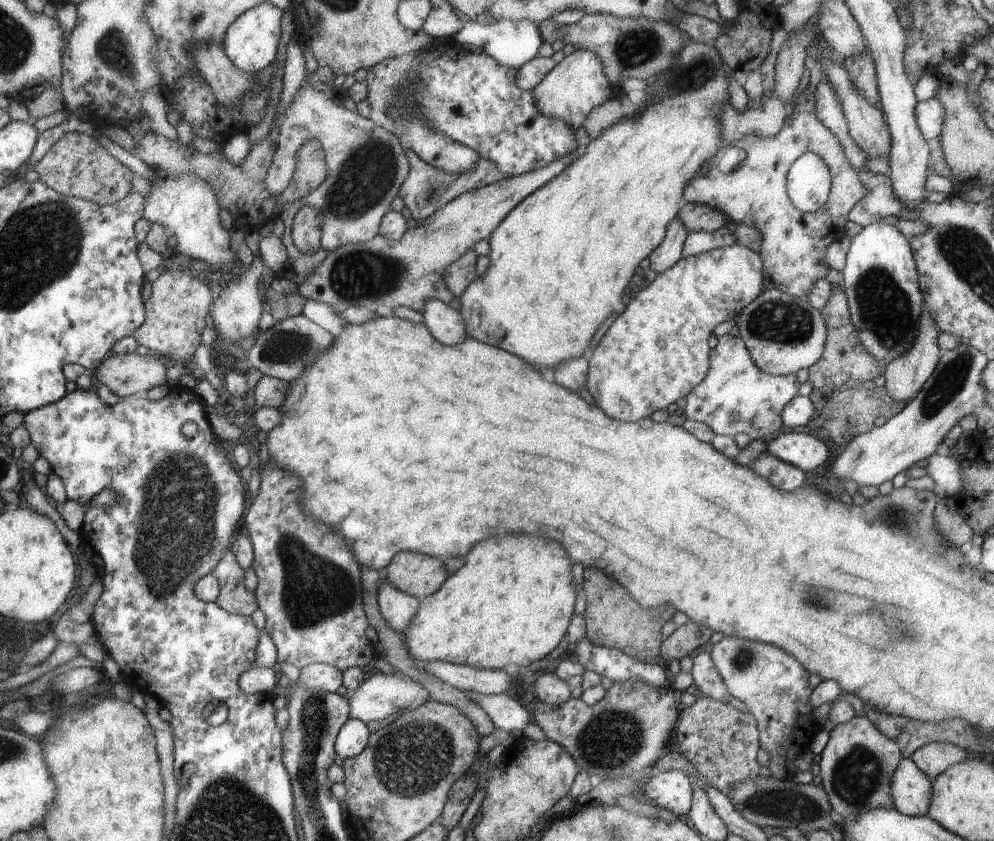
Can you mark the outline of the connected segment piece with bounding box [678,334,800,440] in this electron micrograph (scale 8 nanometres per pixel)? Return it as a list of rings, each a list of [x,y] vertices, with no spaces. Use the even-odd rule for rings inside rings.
[[[724,334],[712,341],[711,354],[709,354],[711,367],[704,374],[703,380],[697,383],[691,391],[685,395],[685,407],[678,413],[683,414],[687,419],[702,422],[707,425],[715,435],[735,436],[738,432],[747,434],[750,440],[760,439],[767,434],[773,434],[779,430],[782,424],[780,417],[781,409],[791,398],[797,395],[797,388],[800,383],[795,373],[786,375],[770,375],[757,368],[751,360],[749,351],[739,337],[732,337]]]

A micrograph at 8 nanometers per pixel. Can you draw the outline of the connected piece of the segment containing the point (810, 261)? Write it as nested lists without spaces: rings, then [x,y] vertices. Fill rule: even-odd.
[[[814,91],[801,93],[800,102],[791,106],[785,117],[783,126],[777,134],[768,139],[761,138],[754,133],[739,139],[733,144],[725,144],[718,149],[707,167],[705,176],[697,175],[686,185],[684,199],[689,203],[707,205],[715,211],[721,211],[735,223],[745,223],[753,227],[760,234],[761,245],[758,253],[763,260],[761,268],[761,285],[763,289],[778,289],[782,293],[805,299],[808,291],[816,280],[823,279],[829,269],[824,254],[828,244],[839,241],[843,237],[843,224],[847,222],[847,212],[852,210],[866,188],[858,180],[857,170],[845,159],[843,149],[840,148],[837,137],[817,120],[814,104]],[[805,153],[816,154],[822,158],[830,172],[830,191],[827,200],[816,211],[801,211],[796,208],[788,196],[787,174],[791,166]]]

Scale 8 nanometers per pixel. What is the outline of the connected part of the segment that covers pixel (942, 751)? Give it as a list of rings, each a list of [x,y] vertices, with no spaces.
[[[930,742],[913,751],[910,759],[921,772],[933,779],[944,768],[961,762],[965,758],[965,754],[966,752],[958,746],[949,743]]]

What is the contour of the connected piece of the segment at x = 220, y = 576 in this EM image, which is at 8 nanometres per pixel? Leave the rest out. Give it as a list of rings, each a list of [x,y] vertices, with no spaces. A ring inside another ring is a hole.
[[[231,552],[222,557],[211,572],[219,585],[213,604],[228,613],[250,616],[258,606],[254,594],[245,590],[243,572]]]

